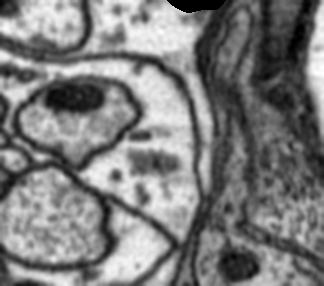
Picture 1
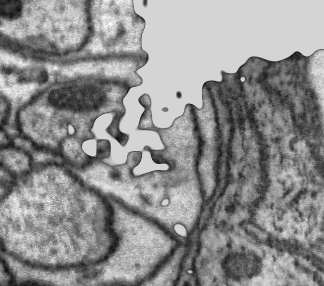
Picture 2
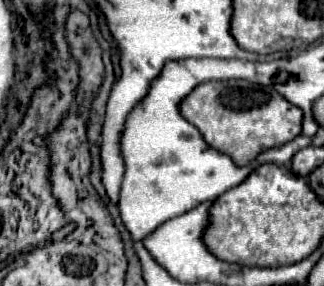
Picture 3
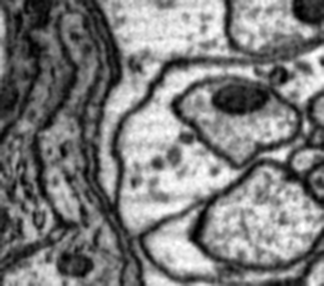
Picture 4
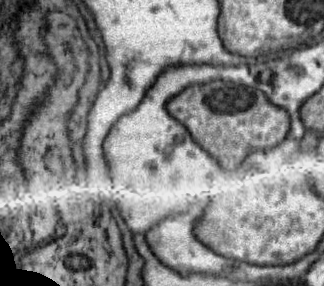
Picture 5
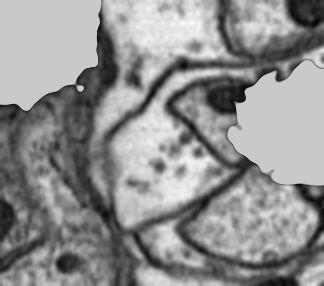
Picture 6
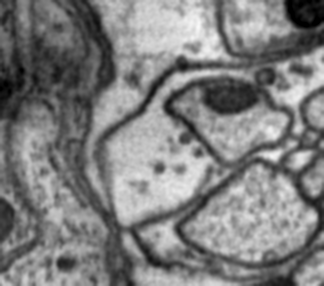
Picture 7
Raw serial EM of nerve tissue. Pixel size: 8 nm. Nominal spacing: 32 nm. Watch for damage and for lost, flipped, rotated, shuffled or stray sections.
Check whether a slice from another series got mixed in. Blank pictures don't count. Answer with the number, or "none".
none

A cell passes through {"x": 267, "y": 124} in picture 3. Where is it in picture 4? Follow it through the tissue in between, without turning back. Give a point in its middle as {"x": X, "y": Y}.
{"x": 237, "y": 118}

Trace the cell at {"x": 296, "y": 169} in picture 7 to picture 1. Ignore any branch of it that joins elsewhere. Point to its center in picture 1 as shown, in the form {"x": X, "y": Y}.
{"x": 11, "y": 160}

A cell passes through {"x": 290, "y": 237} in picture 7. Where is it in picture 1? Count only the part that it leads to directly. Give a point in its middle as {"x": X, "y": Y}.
{"x": 44, "y": 218}

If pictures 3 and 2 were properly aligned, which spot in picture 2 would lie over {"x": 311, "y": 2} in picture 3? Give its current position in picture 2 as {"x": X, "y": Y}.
{"x": 12, "y": 2}

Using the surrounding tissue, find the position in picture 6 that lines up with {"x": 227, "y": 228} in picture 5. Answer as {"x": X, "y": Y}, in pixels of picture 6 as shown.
{"x": 220, "y": 230}

